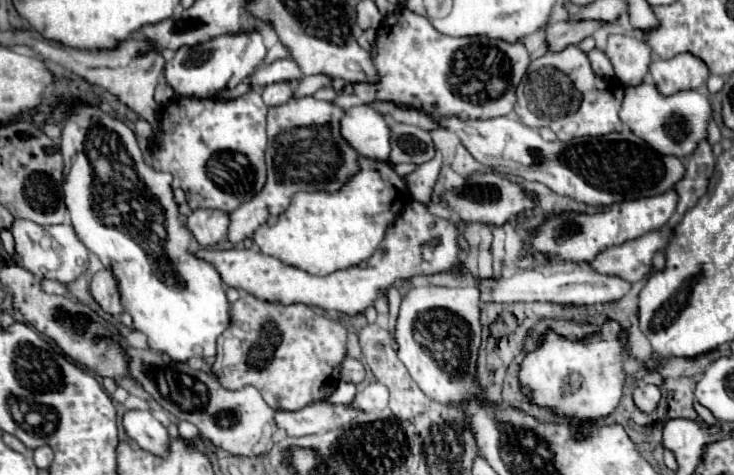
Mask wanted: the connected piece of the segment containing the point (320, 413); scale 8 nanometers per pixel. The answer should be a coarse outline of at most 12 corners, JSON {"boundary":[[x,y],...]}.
{"boundary":[[311,403],[275,411],[277,427],[303,437],[359,415],[349,405]]}

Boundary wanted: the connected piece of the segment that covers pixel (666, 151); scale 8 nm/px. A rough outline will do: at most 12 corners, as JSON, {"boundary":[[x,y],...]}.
{"boundary":[[625,87],[619,117],[663,155],[691,155],[707,137],[699,91]]}

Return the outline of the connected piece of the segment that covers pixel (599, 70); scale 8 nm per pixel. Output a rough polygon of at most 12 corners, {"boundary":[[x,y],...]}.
{"boundary":[[593,49],[587,55],[595,75],[615,77],[613,65],[603,51]]}

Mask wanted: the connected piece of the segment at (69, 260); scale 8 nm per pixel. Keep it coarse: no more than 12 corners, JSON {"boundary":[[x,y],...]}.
{"boundary":[[15,219],[15,255],[67,285],[87,269],[71,225]]}

